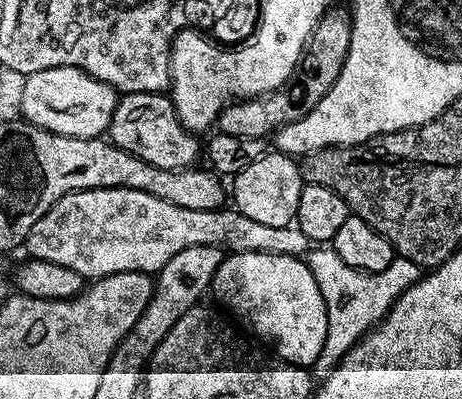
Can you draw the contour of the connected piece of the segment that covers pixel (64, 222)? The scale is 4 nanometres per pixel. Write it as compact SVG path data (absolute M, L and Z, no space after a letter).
M82 189L65 195L53 203L50 211L37 219L37 223L33 223L25 249L31 257L61 263L61 267L69 267L69 271L77 271L85 279L98 279L125 271L155 275L165 267L165 263L169 263L169 259L173 259L173 255L185 251L185 247L202 245L218 245L220 249L232 253L257 251L265 255L290 257L303 257L309 249L307 236L294 223L285 227L268 227L265 223L249 219L249 215L241 215L233 207L189 211L189 207L177 207L173 203L165 203L165 199L157 199L157 195L132 189Z

